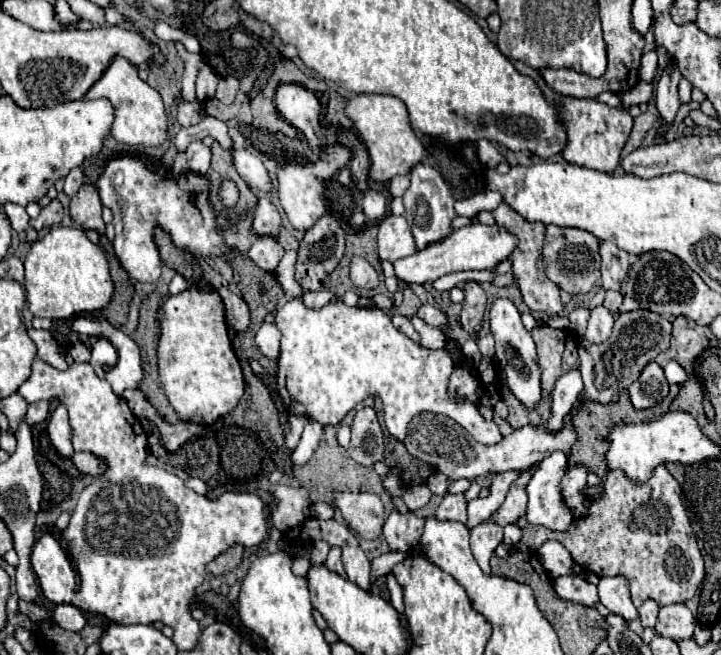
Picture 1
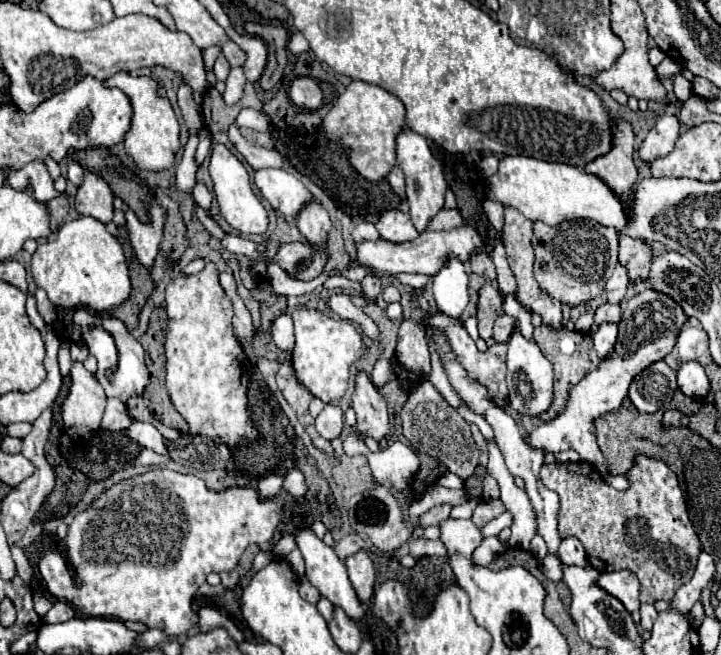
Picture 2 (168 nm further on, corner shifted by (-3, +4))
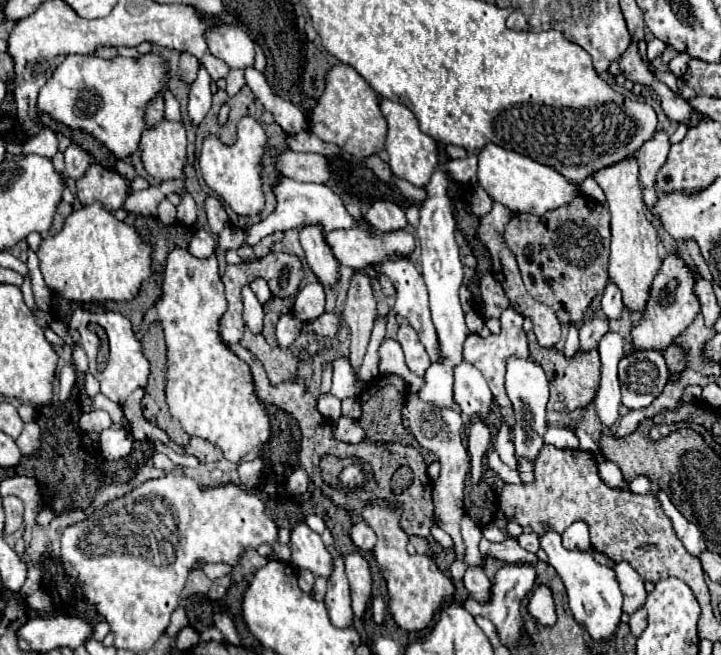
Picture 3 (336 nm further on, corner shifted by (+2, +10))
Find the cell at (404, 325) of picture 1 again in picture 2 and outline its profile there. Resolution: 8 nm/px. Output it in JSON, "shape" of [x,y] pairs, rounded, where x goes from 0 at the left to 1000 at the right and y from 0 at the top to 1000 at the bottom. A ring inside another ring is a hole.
{"shape":[[[560,487],[555,493],[549,539],[563,563],[577,566],[588,576],[596,573],[596,539],[594,539],[588,499],[583,493],[569,487]]]}

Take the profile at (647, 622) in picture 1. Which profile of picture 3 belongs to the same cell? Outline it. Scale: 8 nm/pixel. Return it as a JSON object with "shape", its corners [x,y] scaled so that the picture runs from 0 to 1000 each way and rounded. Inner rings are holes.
{"shape":[[[889,927],[889,930],[883,930],[883,933],[875,939],[875,945],[872,945],[875,966],[878,966],[881,973],[886,973],[886,969],[895,963],[895,954],[897,954],[897,936],[895,936],[895,930]]]}

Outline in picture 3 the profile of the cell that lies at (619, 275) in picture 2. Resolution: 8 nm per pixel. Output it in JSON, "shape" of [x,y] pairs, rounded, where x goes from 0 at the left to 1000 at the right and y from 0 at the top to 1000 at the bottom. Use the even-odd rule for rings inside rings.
{"shape":[[[845,432],[836,444],[836,456],[834,456],[834,472],[845,487],[859,487],[864,478],[864,460],[861,460],[861,444],[856,441],[856,435]]]}

